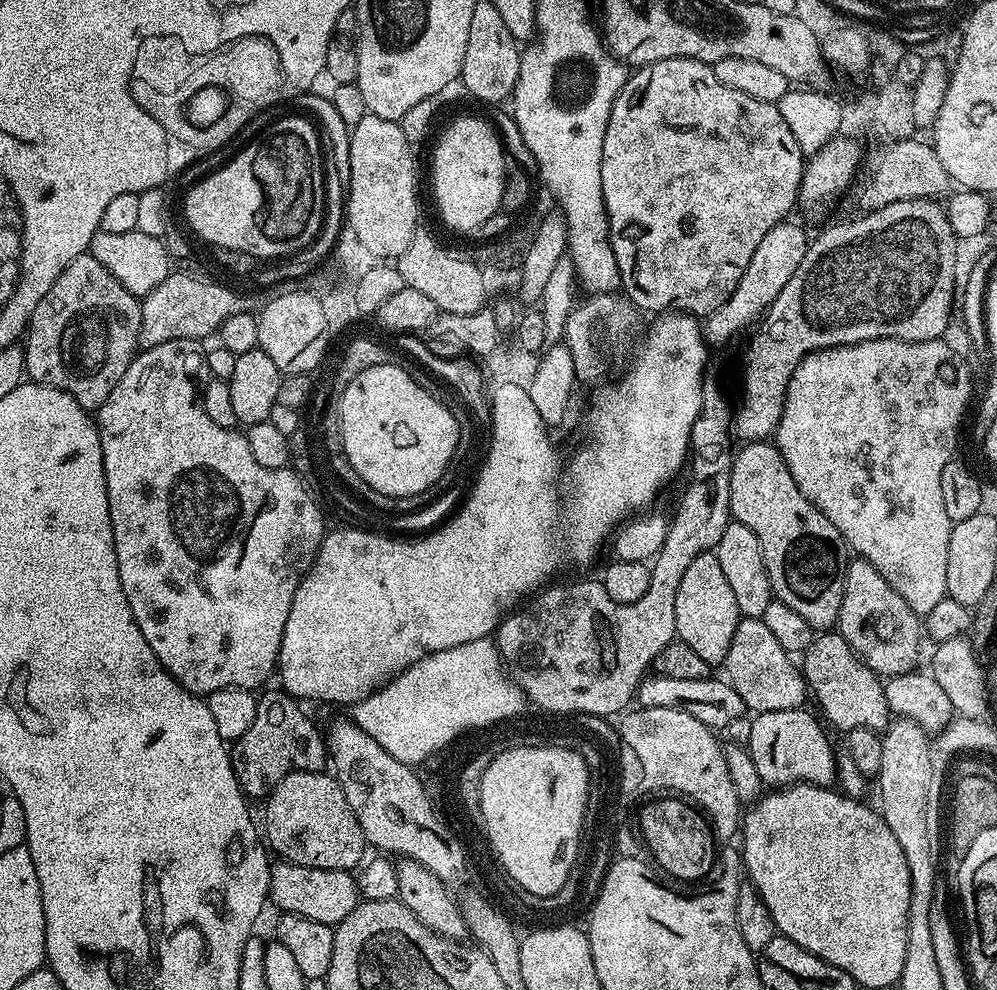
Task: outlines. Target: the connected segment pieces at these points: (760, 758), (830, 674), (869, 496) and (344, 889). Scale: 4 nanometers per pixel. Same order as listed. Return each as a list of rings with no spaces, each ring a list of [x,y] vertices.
[[[798,707],[761,712],[750,726],[750,738],[746,742],[748,753],[754,758],[754,767],[765,785],[773,789],[790,784],[817,784],[819,788],[826,788],[836,780],[838,758],[832,754],[832,746],[824,733],[825,725],[804,711]]]
[[[824,630],[813,639],[812,645],[802,654],[802,671],[811,695],[814,700],[816,696],[824,711],[823,719],[829,725],[832,723],[834,727],[841,728],[841,733],[859,728],[880,732],[888,727],[890,713],[881,677],[866,667],[851,646],[841,638],[839,631]]]
[[[878,338],[877,340],[863,340],[857,344],[843,344],[837,348],[824,348],[820,352],[812,352],[804,356],[802,362],[794,370],[794,374],[788,383],[782,418],[778,422],[774,433],[776,449],[782,454],[798,490],[806,494],[806,498],[819,512],[826,514],[830,522],[834,522],[836,529],[842,534],[845,544],[857,557],[866,559],[895,592],[902,598],[906,598],[906,606],[914,610],[916,615],[923,618],[934,605],[942,602],[942,598],[948,594],[946,586],[946,554],[950,550],[950,534],[952,533],[953,520],[950,514],[946,514],[946,505],[942,503],[942,470],[954,458],[952,452],[956,448],[956,431],[962,428],[960,420],[952,420],[950,412],[936,410],[934,404],[946,404],[950,400],[950,390],[954,388],[954,380],[958,384],[962,382],[974,382],[970,375],[969,365],[966,360],[956,356],[956,352],[950,345],[944,344],[943,339],[938,340],[891,340],[890,338]]]
[[[280,860],[272,864],[268,895],[271,903],[280,907],[281,913],[289,912],[302,918],[314,918],[314,922],[341,924],[361,903],[360,885],[357,877],[348,870],[326,870],[325,868],[307,868]]]

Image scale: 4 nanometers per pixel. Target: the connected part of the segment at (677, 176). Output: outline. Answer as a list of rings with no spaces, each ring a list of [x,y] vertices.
[[[679,56],[637,67],[622,86],[618,98],[614,98],[610,122],[606,122],[606,134],[602,138],[602,198],[608,215],[608,241],[618,262],[623,295],[644,314],[682,312],[697,318],[711,315],[734,294],[761,239],[786,220],[792,207],[797,207],[805,163],[806,153],[798,146],[794,134],[790,134],[790,126],[786,126],[779,107],[770,102],[758,102],[758,98],[750,98],[750,94],[742,94],[742,90],[733,90],[718,82],[711,64]]]

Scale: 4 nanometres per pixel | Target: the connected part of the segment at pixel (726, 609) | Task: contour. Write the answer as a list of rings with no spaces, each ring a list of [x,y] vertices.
[[[715,551],[698,554],[698,558],[690,562],[686,575],[678,585],[678,598],[674,598],[674,622],[679,643],[690,646],[690,650],[694,650],[694,654],[698,654],[698,658],[702,658],[702,662],[706,662],[709,666],[723,665],[730,650],[730,638],[734,638],[734,630],[740,619],[742,617],[738,610],[738,601],[734,599],[734,594],[722,574],[722,566],[718,566]]]

